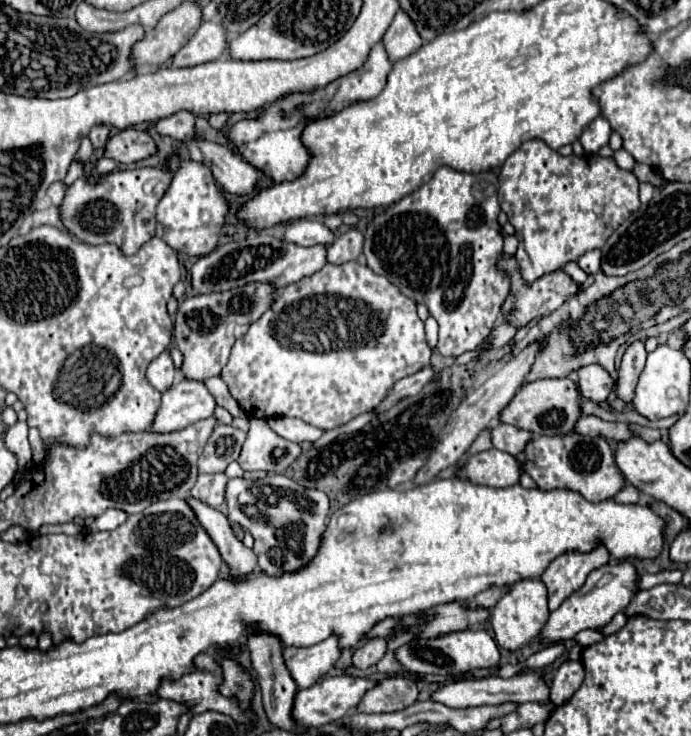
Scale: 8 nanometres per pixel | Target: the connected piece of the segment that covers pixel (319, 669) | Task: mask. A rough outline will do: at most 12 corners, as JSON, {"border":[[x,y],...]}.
{"border":[[337,635],[311,647],[285,647],[285,663],[299,689],[333,669]]}

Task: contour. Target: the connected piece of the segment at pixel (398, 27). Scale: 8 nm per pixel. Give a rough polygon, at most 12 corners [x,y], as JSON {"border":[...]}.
{"border":[[397,11],[383,35],[395,63],[423,45],[411,19]]}

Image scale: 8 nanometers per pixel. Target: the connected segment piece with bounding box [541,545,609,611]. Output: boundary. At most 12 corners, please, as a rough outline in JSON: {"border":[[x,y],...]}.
{"border":[[605,545],[553,559],[541,581],[549,611],[609,561]]}

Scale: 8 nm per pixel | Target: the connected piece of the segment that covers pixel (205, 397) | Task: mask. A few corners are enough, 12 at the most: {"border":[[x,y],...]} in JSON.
{"border":[[201,381],[163,393],[149,431],[171,433],[211,417],[217,403]]}

